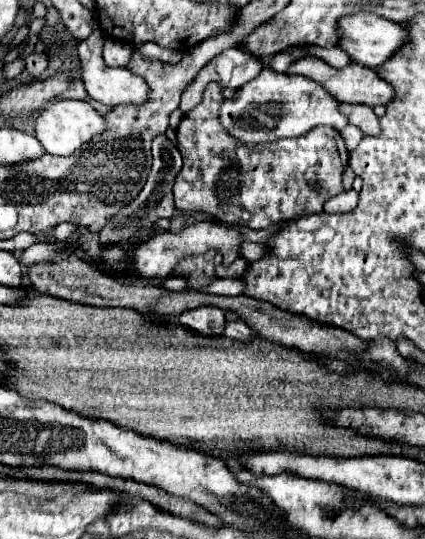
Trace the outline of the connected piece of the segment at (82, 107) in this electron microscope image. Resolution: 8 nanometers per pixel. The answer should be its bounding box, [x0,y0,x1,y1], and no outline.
[36,100,106,156]

